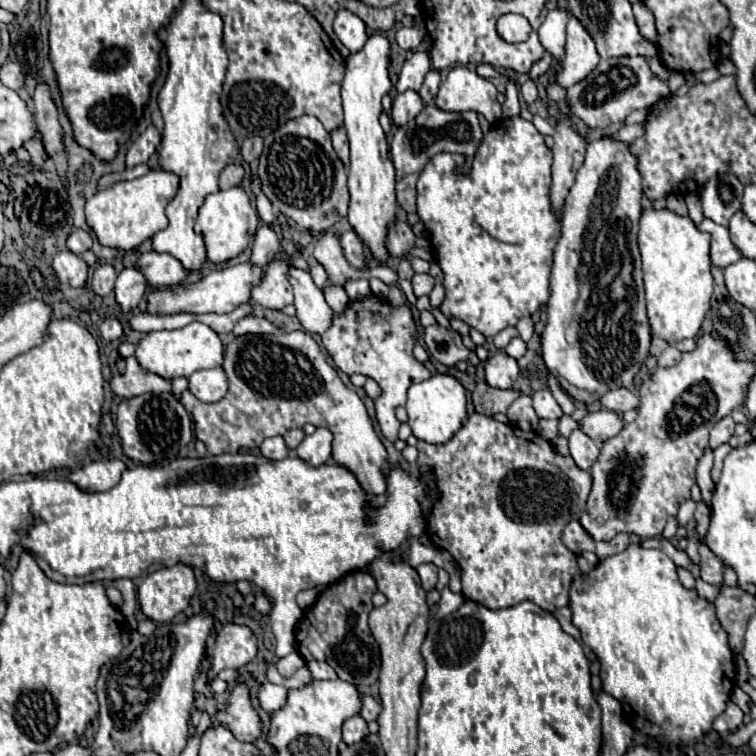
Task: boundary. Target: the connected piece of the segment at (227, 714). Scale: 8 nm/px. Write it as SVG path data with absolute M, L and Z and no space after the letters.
M248 678L244 682L238 680L236 686L230 690L226 708L216 712L214 716L240 742L256 742L258 736L262 734L262 720L250 702L252 684L254 684L254 678Z

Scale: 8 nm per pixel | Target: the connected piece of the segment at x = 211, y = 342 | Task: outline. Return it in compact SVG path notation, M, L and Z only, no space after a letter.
M192 322L180 330L160 330L160 332L150 332L136 348L136 358L142 364L142 368L166 376L166 378L176 378L176 376L190 376L196 370L220 366L224 358L224 344L218 338L218 334L202 324L202 322Z

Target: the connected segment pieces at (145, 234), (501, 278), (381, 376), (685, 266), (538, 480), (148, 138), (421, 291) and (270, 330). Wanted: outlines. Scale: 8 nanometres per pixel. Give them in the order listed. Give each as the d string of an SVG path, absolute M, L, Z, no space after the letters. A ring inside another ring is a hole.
M150 170L140 178L118 182L110 190L98 190L86 202L86 222L96 232L100 244L118 250L134 250L144 240L150 240L156 232L168 226L164 208L178 194L178 186L180 186L178 174L168 170Z
M512 116L506 120L498 120L488 134L484 134L482 144L478 148L478 152L474 154L474 162L472 162L472 172L468 176L456 176L454 168L464 164L464 156L462 154L450 154L450 152L440 152L434 154L428 164L424 166L418 184L416 184L416 192L418 192L418 216L424 222L428 234L430 234L430 244L432 244L432 252L436 262L440 264L442 272L444 272L444 290L446 290L446 298L440 306L444 316L456 316L460 320L464 320L468 326L480 330L484 336L496 336L500 330L508 328L508 326L516 326L516 322L522 316L532 316L536 310L540 310L542 306L546 306L548 296L550 296L550 288L548 288L548 278L550 278L550 268L552 268L552 250L560 238L560 212L556 212L552 208L550 202L550 184L552 184L552 176L550 176L550 168L552 168L552 150L544 144L544 136L534 128L532 122L524 120L522 116Z
M368 294L360 300L350 300L342 314L334 316L332 326L322 334L324 348L344 374L364 374L374 378L382 388L382 394L374 400L374 408L380 432L390 442L398 440L400 422L394 416L396 406L406 404L406 392L410 384L428 378L428 370L412 354L416 340L418 328L408 304L392 306L386 298L376 294Z
M648 208L640 216L638 246L642 254L646 308L652 332L666 342L694 338L710 310L712 298L710 234L700 232L688 216L678 216L668 208Z
M480 412L470 414L466 424L448 442L428 444L418 440L416 448L420 452L418 472L434 470L436 486L440 490L440 500L430 512L426 534L436 548L450 552L458 562L464 598L480 602L488 610L502 610L524 600L530 600L548 612L568 606L568 590L580 570L576 554L560 542L560 534L586 506L592 488L590 472L576 468L570 456L566 458L554 452L556 448L534 430L524 432ZM570 472L578 472L578 484Z
M150 126L130 146L130 150L126 154L126 168L134 168L136 164L148 162L148 158L156 152L158 146L160 146L160 134L158 134L158 130L154 126Z
M414 274L412 278L412 288L414 288L414 294L420 298L420 296L426 296L430 294L430 290L434 288L434 278L430 274Z
M250 314L248 318L242 318L234 326L234 330L232 330L234 336L244 336L244 334L276 334L276 332L278 332L278 326L274 326L264 316L254 316L254 314Z

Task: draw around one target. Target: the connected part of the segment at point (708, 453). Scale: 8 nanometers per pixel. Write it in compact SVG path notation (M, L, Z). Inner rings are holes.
M708 446L702 454L702 458L698 460L698 466L696 466L696 482L702 490L702 500L710 506L710 498L712 498L712 490L714 490L714 482L710 478L710 470L712 470L712 448Z

